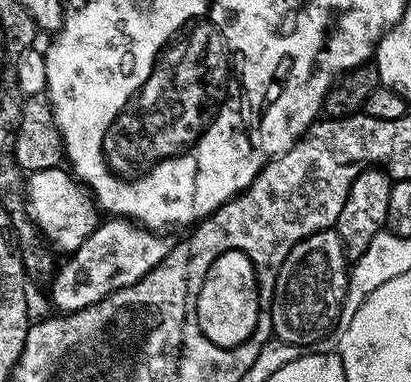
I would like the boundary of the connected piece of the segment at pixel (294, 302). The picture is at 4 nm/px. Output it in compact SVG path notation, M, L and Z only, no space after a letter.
M337 229L321 230L296 244L292 252L284 260L274 285L274 299L268 304L272 314L273 337L279 342L303 348L314 348L321 338L326 338L334 330L338 317L343 317L346 300L346 279L348 275L348 259L342 249L342 241Z

